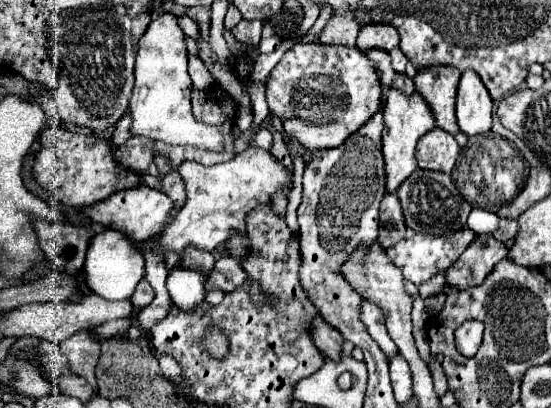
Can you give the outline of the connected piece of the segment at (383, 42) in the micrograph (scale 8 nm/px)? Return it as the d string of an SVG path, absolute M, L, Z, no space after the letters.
M368 24L362 26L358 34L356 46L360 50L370 50L370 48L382 48L382 50L392 50L400 44L398 30L388 24Z

